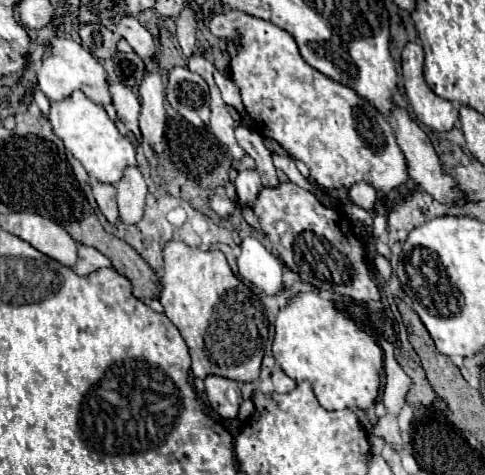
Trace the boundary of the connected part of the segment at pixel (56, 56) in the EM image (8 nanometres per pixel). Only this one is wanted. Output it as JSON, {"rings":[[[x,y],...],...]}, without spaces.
{"rings":[[[56,36],[46,44],[42,66],[38,70],[38,88],[52,102],[64,100],[74,90],[82,90],[94,104],[110,104],[110,94],[106,88],[106,70],[88,50],[82,48],[82,44],[64,36]]]}

